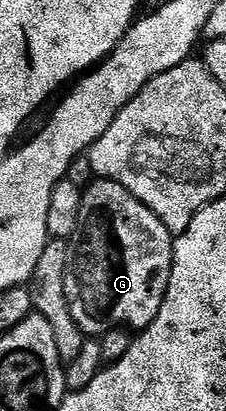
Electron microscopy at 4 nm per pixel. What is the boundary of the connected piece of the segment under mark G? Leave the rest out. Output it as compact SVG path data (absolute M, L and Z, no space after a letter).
M92 179L83 189L81 218L69 241L65 270L65 298L71 307L73 322L77 322L84 337L98 338L114 328L142 330L151 325L169 290L174 249L175 236L145 202L117 182Z

